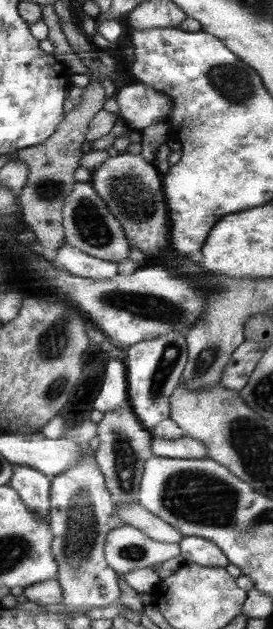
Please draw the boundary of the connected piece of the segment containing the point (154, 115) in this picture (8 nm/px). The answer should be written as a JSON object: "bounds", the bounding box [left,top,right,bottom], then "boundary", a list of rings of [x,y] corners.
{"bounds":[115,82,172,131],"boundary":[[[137,82],[118,87],[115,99],[127,127],[141,131],[163,120],[172,107],[168,96]]]}

